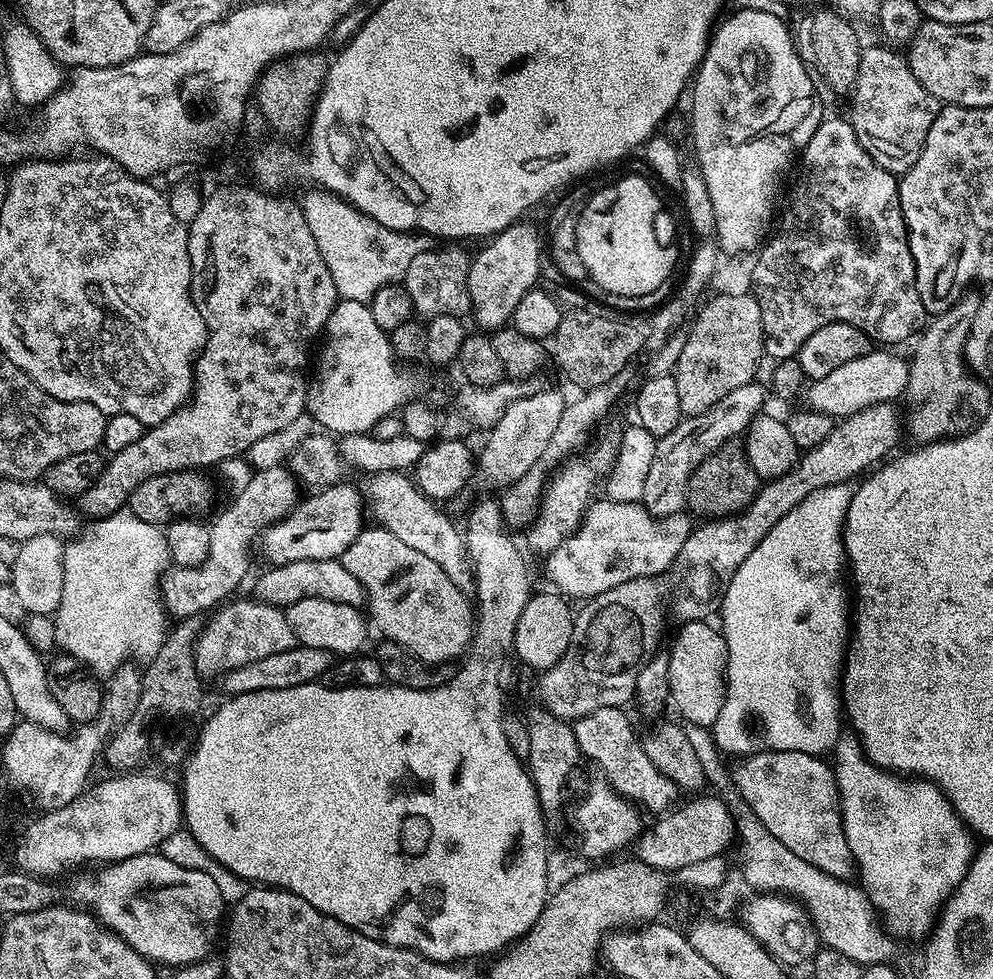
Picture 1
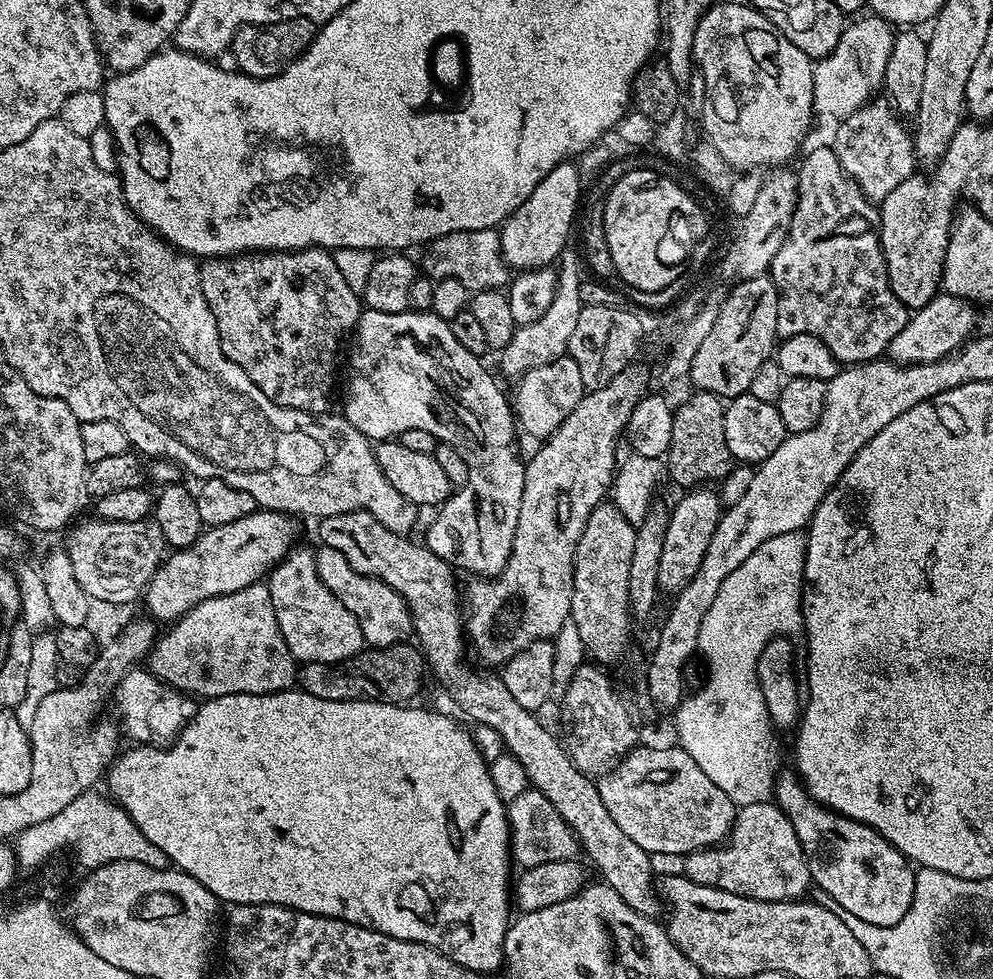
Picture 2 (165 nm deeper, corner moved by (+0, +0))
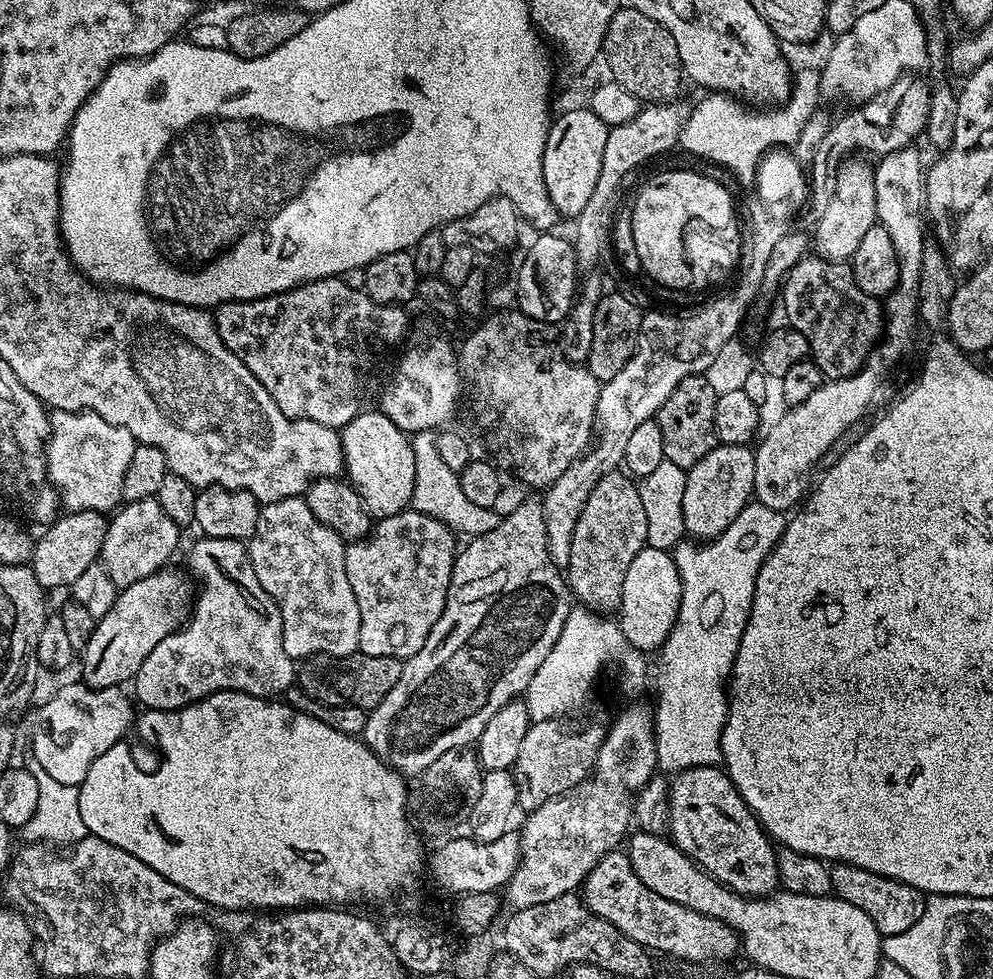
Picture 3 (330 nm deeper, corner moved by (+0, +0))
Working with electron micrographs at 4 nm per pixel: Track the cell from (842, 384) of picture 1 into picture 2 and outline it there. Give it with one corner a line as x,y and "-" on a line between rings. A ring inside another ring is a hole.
938,294
933,300
926,302
926,306
915,309
909,315
906,326
902,326
894,342
890,342
887,359
895,360
897,364
921,364
941,360
956,351
977,331
975,310
977,309
967,300

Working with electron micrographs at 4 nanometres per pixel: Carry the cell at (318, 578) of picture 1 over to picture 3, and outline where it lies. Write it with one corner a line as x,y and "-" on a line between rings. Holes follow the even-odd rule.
405,510
387,516
381,520
376,520
372,525
372,531
364,537
362,542
352,542
344,549
344,562
346,564
346,579
350,581
350,590
354,590
354,599
358,601
358,614
360,615
360,646
359,651
365,656
389,656
390,658
398,658
405,661
408,657
418,654
418,650
422,650
422,646
426,642
426,638
430,634
430,630
434,626
434,622
438,622
438,618
442,614
442,610
446,606
446,594
450,586
450,574
452,567
456,561
458,551
457,537
451,528
447,528
440,520
430,518
421,512
413,512

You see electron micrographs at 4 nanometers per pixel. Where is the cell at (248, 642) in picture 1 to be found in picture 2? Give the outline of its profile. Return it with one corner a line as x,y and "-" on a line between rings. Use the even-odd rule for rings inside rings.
267,583
251,584
234,594
225,596
215,596
206,602
196,604
188,611
185,616
171,625
168,633
161,635
153,647
146,660
148,672
155,675
158,679
164,680
173,687
188,693
193,698
211,698
214,696
225,696
226,694
270,694
271,692
287,692
297,683
298,680
298,662
292,656
292,652
286,646
286,638
282,638
282,630
278,626
278,618
274,614
274,602
270,602
270,590

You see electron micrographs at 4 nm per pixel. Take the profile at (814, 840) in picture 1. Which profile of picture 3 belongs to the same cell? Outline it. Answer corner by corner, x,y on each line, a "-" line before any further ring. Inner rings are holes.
836,864
831,874
832,892
839,899
850,902
850,906
858,906
858,910
865,912
884,936
902,934
902,930
910,930
910,926
922,918
926,896
914,886
906,886
901,880
891,880
853,864

